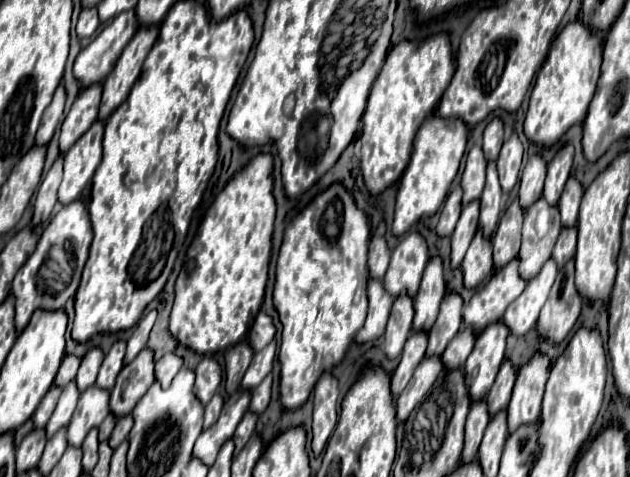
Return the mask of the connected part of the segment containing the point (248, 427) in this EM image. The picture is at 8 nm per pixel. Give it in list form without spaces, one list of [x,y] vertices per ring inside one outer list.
[[[251,411],[245,413],[245,417],[243,417],[243,421],[241,421],[241,425],[237,427],[237,433],[235,433],[235,437],[233,437],[235,455],[237,455],[237,453],[247,445],[247,441],[253,437],[253,433],[255,433],[255,423],[257,423],[257,415],[253,415]]]

